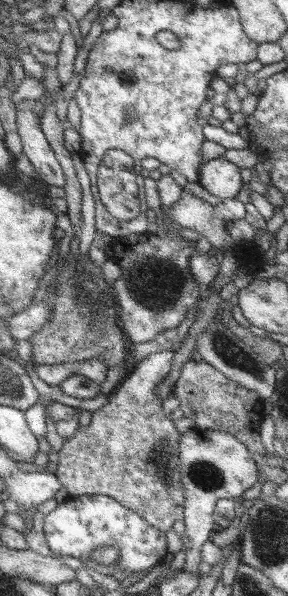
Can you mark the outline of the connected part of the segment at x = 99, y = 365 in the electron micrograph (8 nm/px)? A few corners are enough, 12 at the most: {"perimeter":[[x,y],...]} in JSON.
{"perimeter":[[101,357],[37,365],[37,377],[59,387],[71,375],[103,383],[107,365]]}

